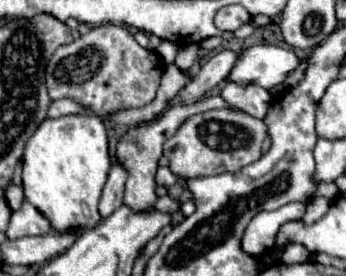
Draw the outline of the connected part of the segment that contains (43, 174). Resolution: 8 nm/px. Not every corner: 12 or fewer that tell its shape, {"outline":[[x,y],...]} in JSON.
{"outline":[[97,115],[45,119],[25,199],[57,233],[101,223],[109,169]]}

